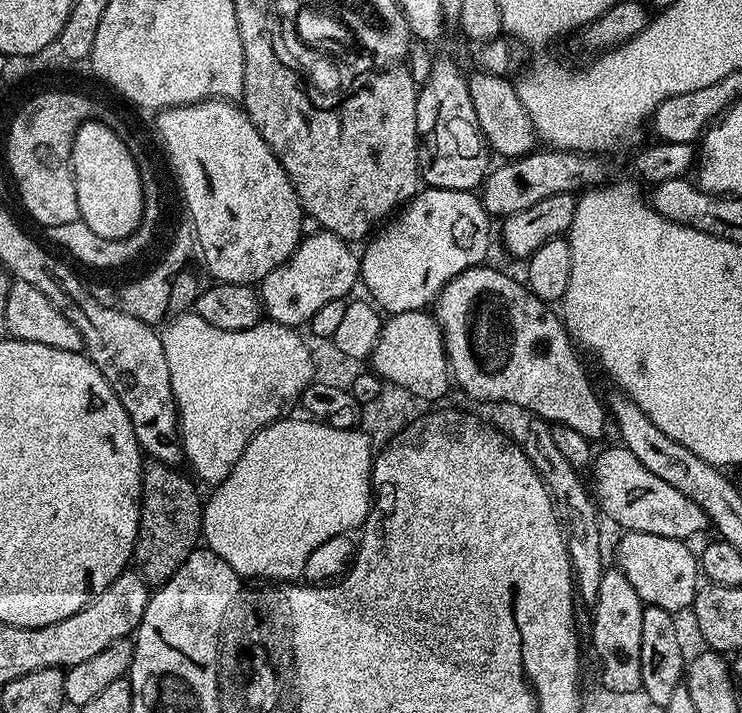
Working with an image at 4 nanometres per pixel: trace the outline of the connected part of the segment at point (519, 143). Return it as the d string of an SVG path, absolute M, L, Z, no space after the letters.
M479 70L473 76L467 77L468 89L470 90L470 102L474 102L474 118L478 118L478 126L482 130L484 140L489 149L502 156L500 158L517 158L527 155L537 147L538 137L534 126L530 122L530 114L526 114L526 106L522 106L522 98L518 98L516 85L509 77L497 72Z

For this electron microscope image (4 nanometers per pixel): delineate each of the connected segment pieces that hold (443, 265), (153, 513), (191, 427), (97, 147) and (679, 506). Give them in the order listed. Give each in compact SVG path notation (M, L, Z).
M425 187L375 233L376 240L367 241L368 249L360 256L360 280L368 287L367 295L388 314L427 309L455 276L468 268L485 263L484 255L488 252L488 222L490 215L475 191L459 192Z
M151 458L145 459L140 469L140 525L136 535L134 568L149 586L165 584L202 540L202 496L200 500L197 485L187 475L184 477L180 470Z
M195 310L181 311L176 317L178 317L177 320L169 319L163 325L165 328L162 328L160 332L160 341L166 350L166 366L170 366L170 386L174 390L176 417L180 419L180 444L184 448L186 464L192 467L191 475L201 485L204 483L208 484L207 486L215 486L221 484L228 477L230 470L234 470L234 462L238 462L238 458L242 458L250 438L254 438L254 434L258 434L258 430L262 430L266 425L281 419L287 413L284 411L291 404L295 405L302 393L308 389L308 385L313 383L311 350L309 343L304 342L303 338L299 336L301 333L297 329L286 327L285 324L261 322L252 328L243 328L242 330L218 330L218 326L210 326L210 322L206 322L206 318L199 316Z
M88 120L76 132L72 148L72 177L78 194L78 210L80 219L98 238L107 240L125 240L140 229L140 220L143 218L144 198L143 186L139 180L139 168L131 157L126 143L108 126L99 120Z
M615 446L616 448L608 448L604 453L597 455L594 460L594 467L591 469L592 482L590 480L590 491L598 505L599 511L609 516L616 524L621 524L621 529L630 532L641 532L642 534L662 534L662 538L674 538L675 540L691 541L691 536L696 536L705 527L709 527L710 521L708 515L702 510L702 506L698 506L695 502L690 502L690 498L686 498L686 494L682 494L679 490L674 490L674 486L662 482L662 478L650 474L650 470L646 470L646 466L642 466L642 462L638 462L638 458L634 458L634 454L630 454L630 450L626 450L623 446Z

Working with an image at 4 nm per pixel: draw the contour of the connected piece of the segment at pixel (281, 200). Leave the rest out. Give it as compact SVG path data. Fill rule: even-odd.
M199 100L197 104L184 104L180 108L165 108L156 117L160 121L162 135L165 139L163 144L169 151L168 160L171 164L171 171L174 177L176 176L177 182L180 183L181 190L184 191L184 204L188 207L186 208L187 215L192 216L197 226L199 251L202 253L202 260L204 256L204 264L208 267L209 274L213 276L211 279L222 284L259 285L260 281L266 278L266 274L270 274L270 270L287 264L288 259L295 254L297 246L300 245L302 209L296 193L296 185L286 174L279 158L272 153L270 146L266 146L262 134L258 134L254 122L250 122L247 112L239 103L230 100Z

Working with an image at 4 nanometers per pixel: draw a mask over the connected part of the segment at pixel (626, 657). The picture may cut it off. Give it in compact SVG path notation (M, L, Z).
M609 567L601 576L594 611L590 616L592 651L598 661L598 676L603 687L612 691L638 691L642 682L642 614L646 605L638 598L638 590L630 586L626 574Z

